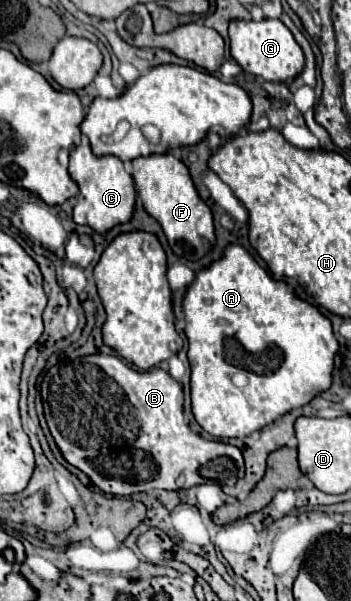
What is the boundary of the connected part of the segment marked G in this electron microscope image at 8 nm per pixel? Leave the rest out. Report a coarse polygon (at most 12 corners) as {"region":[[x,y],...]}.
{"region":[[280,20],[230,22],[246,74],[286,82],[304,52]]}

